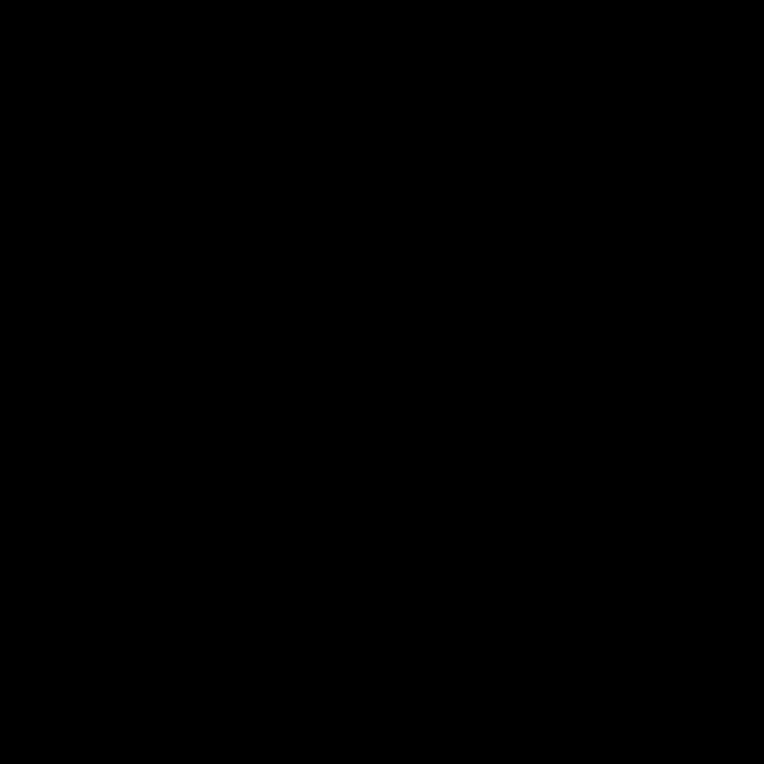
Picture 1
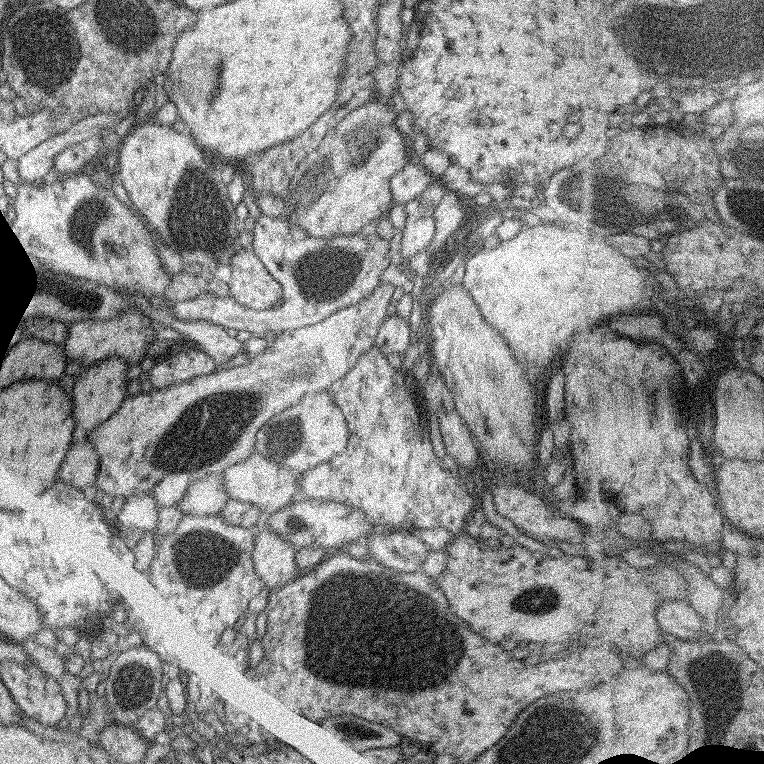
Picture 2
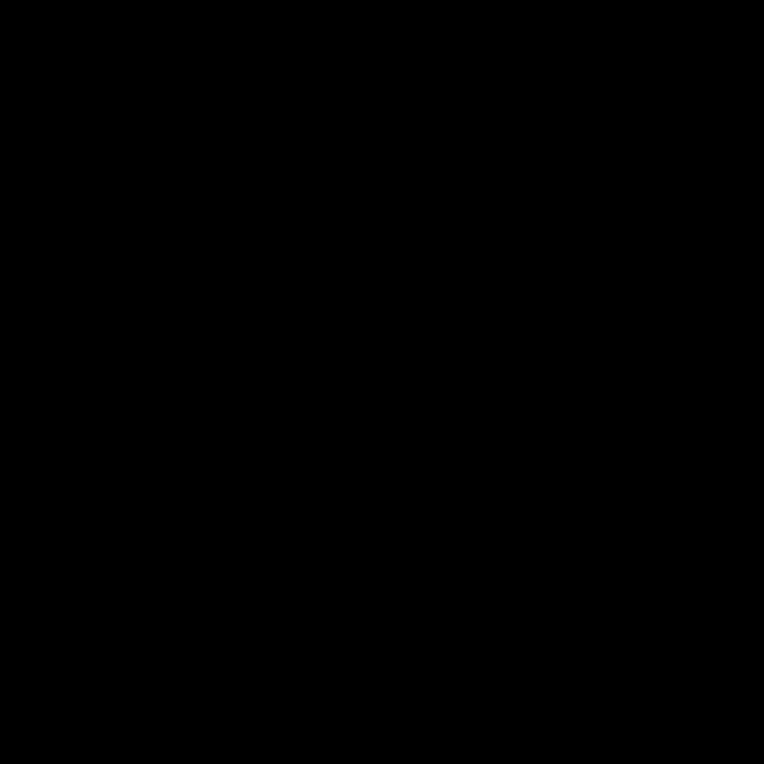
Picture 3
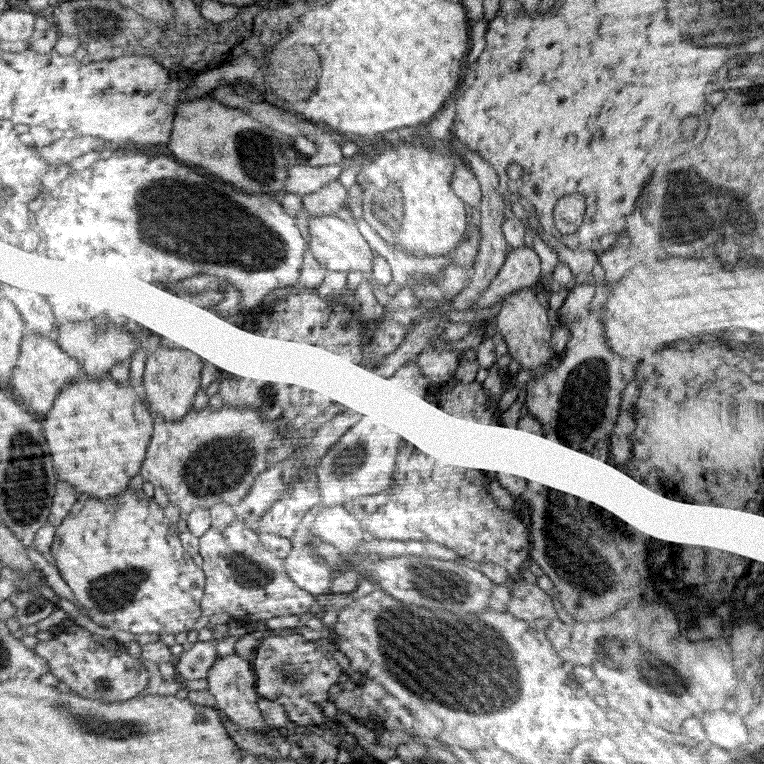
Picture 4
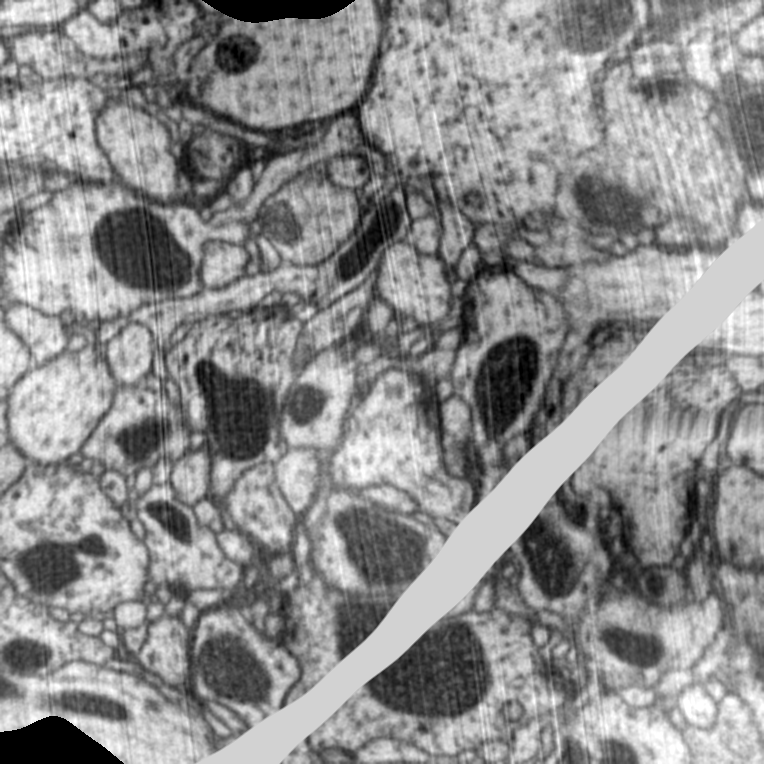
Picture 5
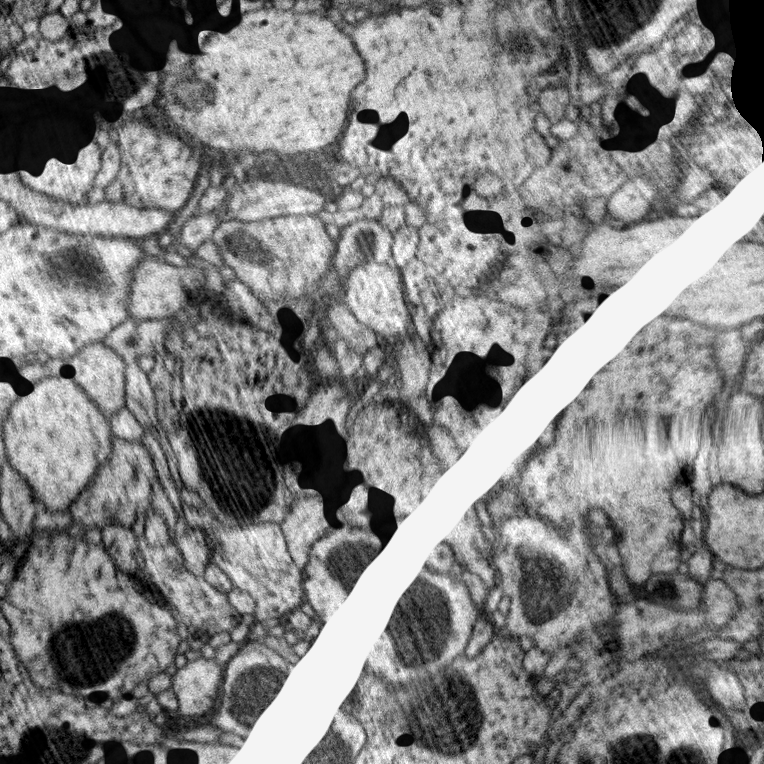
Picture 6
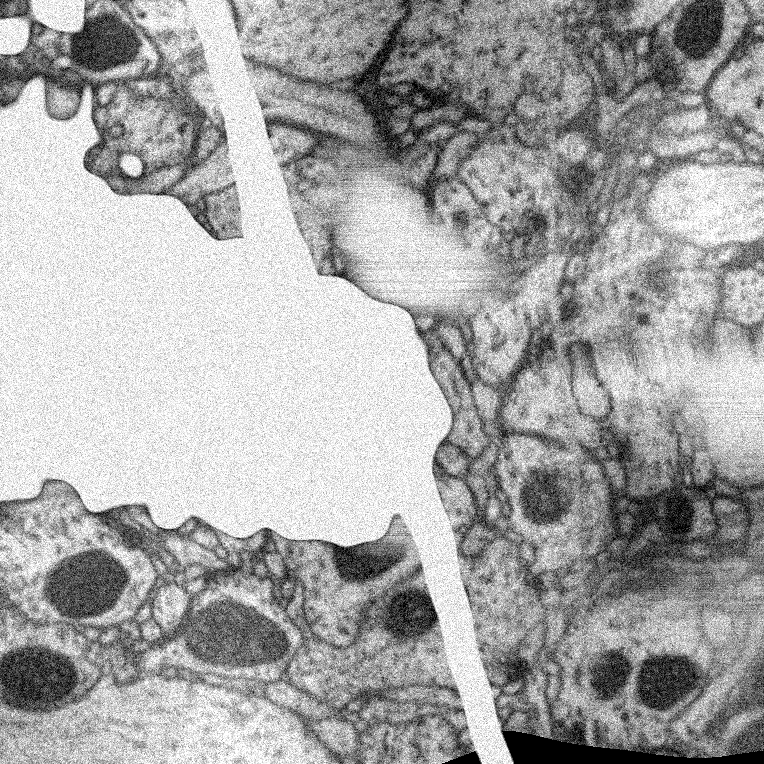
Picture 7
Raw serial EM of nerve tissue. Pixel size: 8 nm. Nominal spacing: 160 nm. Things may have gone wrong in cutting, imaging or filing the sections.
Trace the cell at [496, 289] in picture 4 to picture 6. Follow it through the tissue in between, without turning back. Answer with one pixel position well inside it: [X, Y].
[406, 242]

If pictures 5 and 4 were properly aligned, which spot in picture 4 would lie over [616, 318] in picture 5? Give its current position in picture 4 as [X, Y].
[678, 324]

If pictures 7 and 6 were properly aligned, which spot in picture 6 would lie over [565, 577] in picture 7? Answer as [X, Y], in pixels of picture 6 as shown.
[577, 671]

